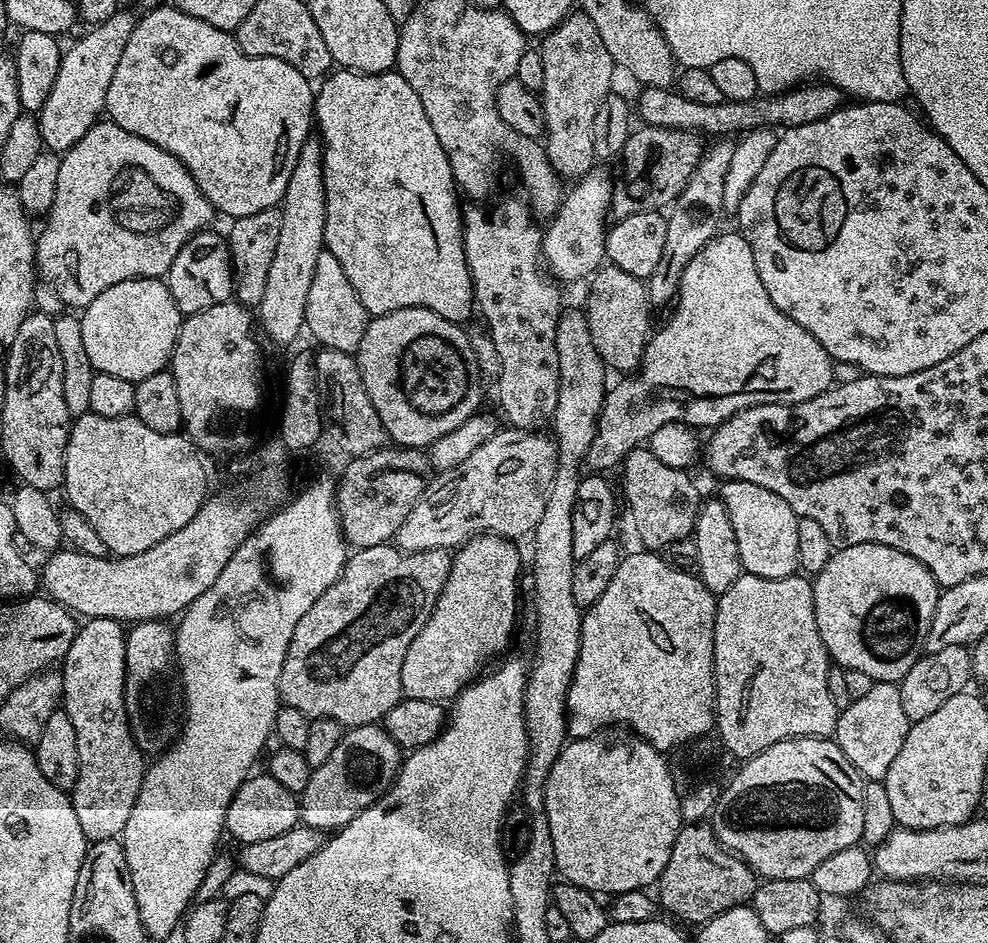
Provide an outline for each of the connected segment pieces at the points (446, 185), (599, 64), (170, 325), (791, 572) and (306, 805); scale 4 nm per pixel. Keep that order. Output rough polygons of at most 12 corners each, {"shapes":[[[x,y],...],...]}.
{"shapes":[[[414,86],[315,89],[324,247],[369,317],[474,316],[462,204]],[[579,10],[544,33],[544,151],[575,182],[598,160],[591,126],[612,55]],[[160,278],[102,290],[80,316],[97,372],[169,367],[182,313]],[[726,480],[718,498],[740,566],[801,571],[798,517],[774,490]],[[349,728],[298,793],[300,824],[345,828],[394,783],[402,749]]]}

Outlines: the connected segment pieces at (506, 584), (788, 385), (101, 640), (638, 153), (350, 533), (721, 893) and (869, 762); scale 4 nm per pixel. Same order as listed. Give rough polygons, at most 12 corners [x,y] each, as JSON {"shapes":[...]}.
{"shapes":[[[455,549],[402,658],[407,699],[451,701],[509,651],[520,552]],[[739,231],[706,242],[676,312],[611,385],[586,457],[833,387]],[[88,618],[62,661],[74,814],[115,840],[146,756],[124,705],[126,628]],[[631,129],[615,219],[667,209],[704,156],[699,132]],[[418,448],[349,459],[336,512],[356,550],[389,543],[429,479]],[[688,822],[660,875],[669,917],[699,926],[747,905],[758,877]],[[899,683],[839,709],[834,739],[884,781],[909,727]]]}

